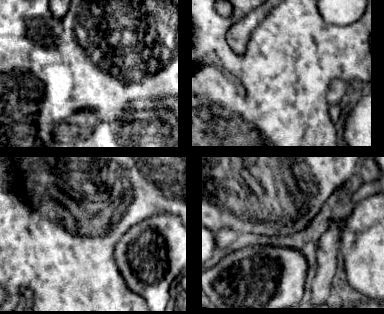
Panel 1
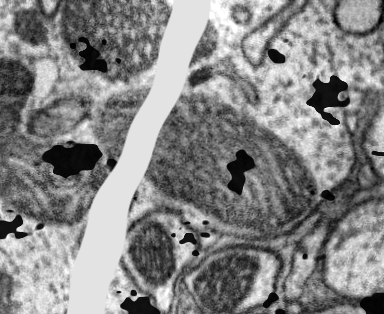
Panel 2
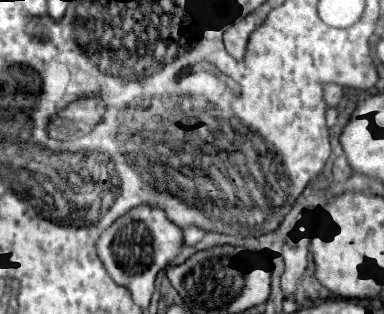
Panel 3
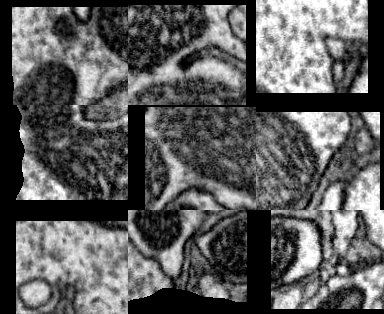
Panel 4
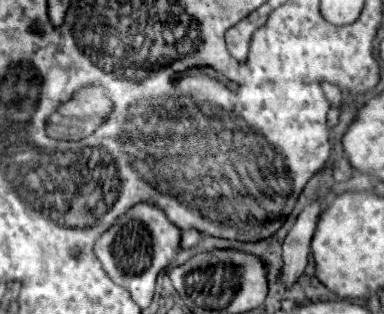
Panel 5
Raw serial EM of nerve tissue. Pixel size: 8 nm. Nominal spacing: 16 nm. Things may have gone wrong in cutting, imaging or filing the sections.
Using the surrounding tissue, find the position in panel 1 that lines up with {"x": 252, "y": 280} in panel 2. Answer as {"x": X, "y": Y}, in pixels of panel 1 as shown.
{"x": 280, "y": 282}

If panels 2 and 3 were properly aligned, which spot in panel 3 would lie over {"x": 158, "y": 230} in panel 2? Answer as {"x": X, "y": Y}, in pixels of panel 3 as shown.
{"x": 140, "y": 225}

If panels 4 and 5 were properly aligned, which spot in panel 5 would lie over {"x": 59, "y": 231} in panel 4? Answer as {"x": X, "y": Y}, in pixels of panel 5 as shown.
{"x": 10, "y": 225}

